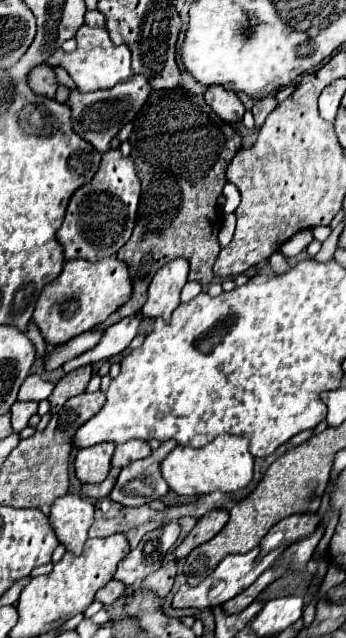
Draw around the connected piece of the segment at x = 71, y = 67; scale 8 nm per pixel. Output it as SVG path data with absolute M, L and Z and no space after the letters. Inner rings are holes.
M82 25L76 33L76 41L78 41L76 51L64 53L62 49L58 49L46 63L52 67L64 67L80 91L86 93L86 91L96 91L96 89L108 89L132 77L128 45L114 45L104 27Z

